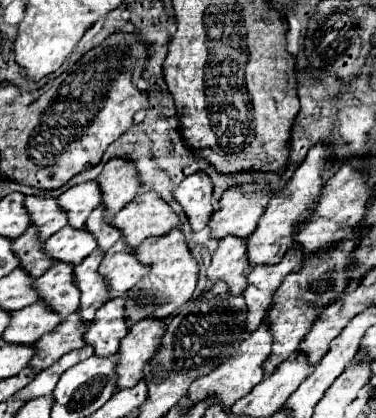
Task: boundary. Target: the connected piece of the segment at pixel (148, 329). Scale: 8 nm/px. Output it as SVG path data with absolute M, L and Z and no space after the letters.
M144 320L132 326L132 330L122 338L118 350L118 386L116 390L136 386L144 376L144 366L160 348L160 338L164 334L164 320Z

